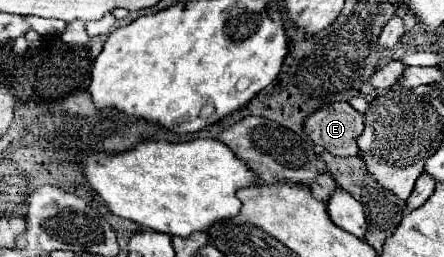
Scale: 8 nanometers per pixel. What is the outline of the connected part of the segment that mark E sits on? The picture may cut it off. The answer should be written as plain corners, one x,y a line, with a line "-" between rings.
334,102
314,110
302,124
304,134
334,156
356,156
356,138
362,134
364,118
348,102

